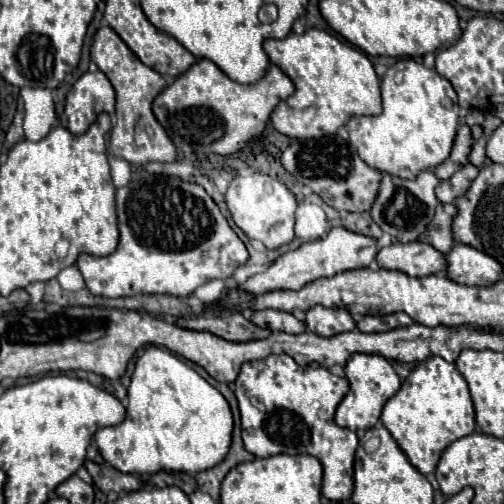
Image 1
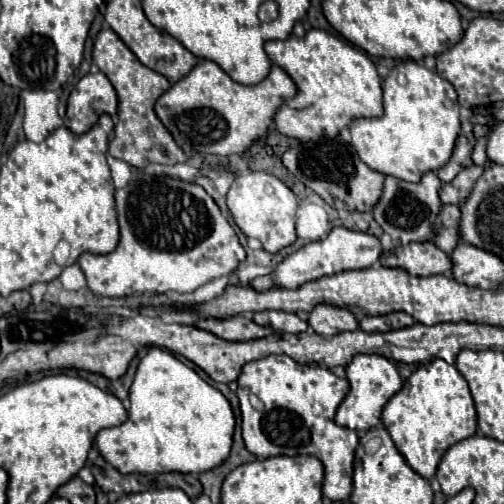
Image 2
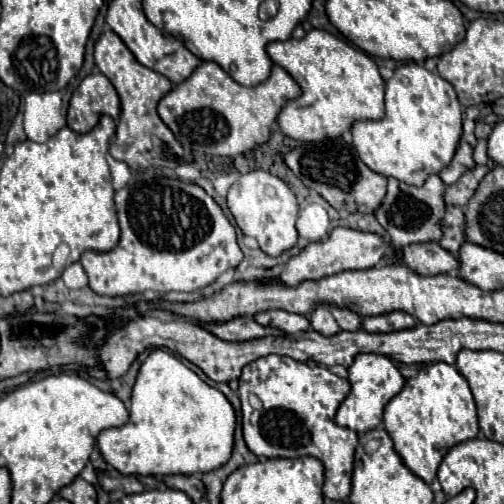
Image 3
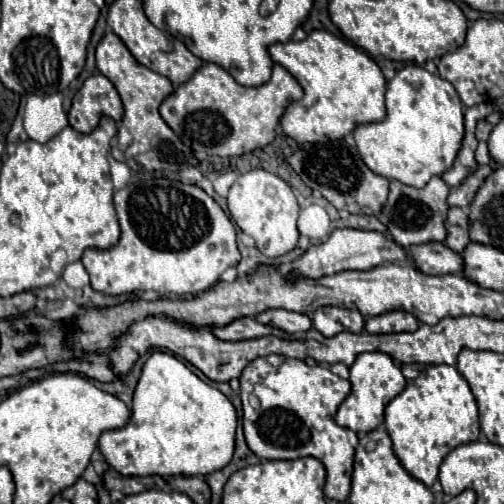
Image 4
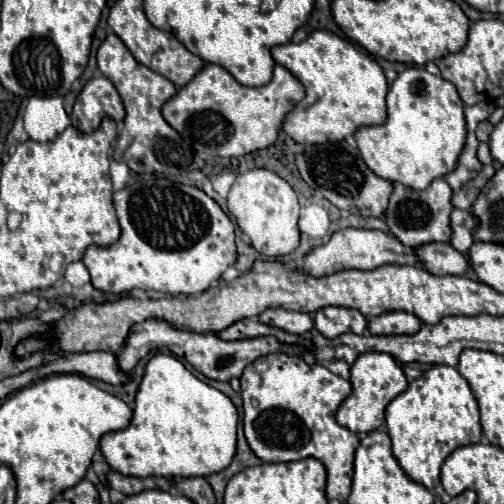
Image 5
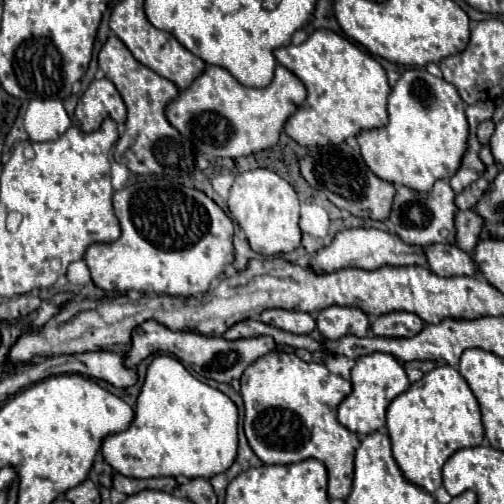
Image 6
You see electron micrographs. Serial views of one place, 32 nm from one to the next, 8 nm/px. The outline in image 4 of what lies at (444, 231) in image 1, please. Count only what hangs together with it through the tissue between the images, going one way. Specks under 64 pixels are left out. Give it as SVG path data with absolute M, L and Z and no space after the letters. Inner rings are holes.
M450 208L448 212L448 240L444 240L444 244L448 244L454 252L464 252L464 248L470 244L470 220L468 214L462 208Z

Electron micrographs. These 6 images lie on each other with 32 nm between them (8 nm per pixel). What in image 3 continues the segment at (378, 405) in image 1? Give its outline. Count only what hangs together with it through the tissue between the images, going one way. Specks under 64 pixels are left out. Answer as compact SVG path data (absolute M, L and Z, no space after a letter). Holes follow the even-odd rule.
M360 354L354 358L352 366L348 368L348 382L352 390L336 412L336 424L350 428L354 432L368 432L368 430L374 430L382 422L384 406L404 388L406 380L388 356Z

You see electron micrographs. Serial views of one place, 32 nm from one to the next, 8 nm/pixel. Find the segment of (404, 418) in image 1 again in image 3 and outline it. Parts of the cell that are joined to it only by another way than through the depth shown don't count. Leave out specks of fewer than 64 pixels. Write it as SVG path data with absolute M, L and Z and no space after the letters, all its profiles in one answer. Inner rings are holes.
M444 362L422 368L418 376L408 380L408 384L412 388L404 388L384 408L384 426L406 468L426 484L432 484L448 450L478 436L476 402L464 376Z

